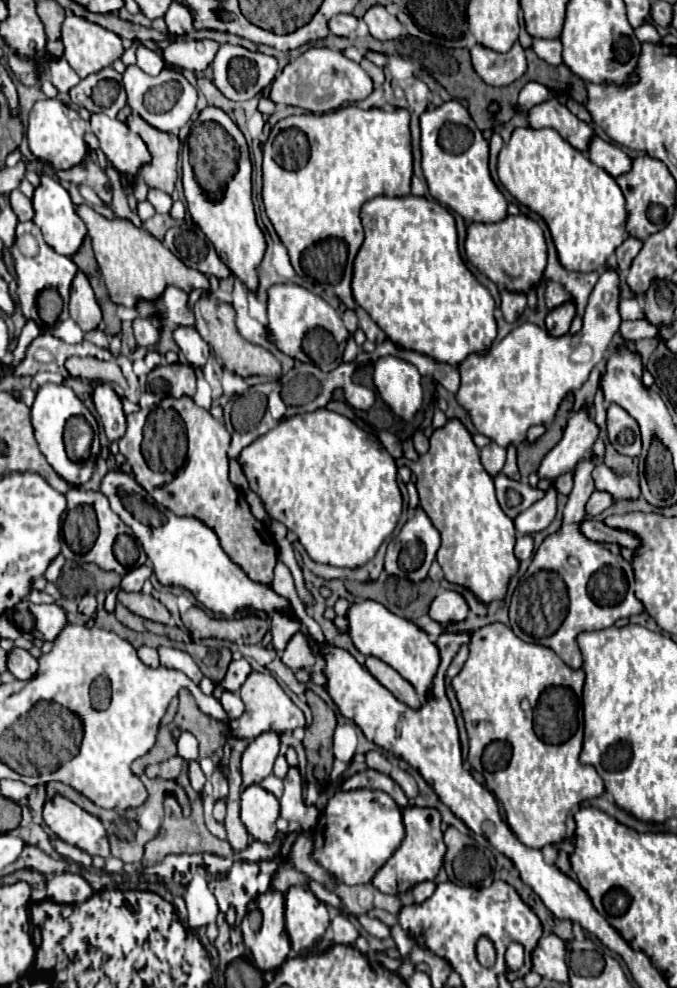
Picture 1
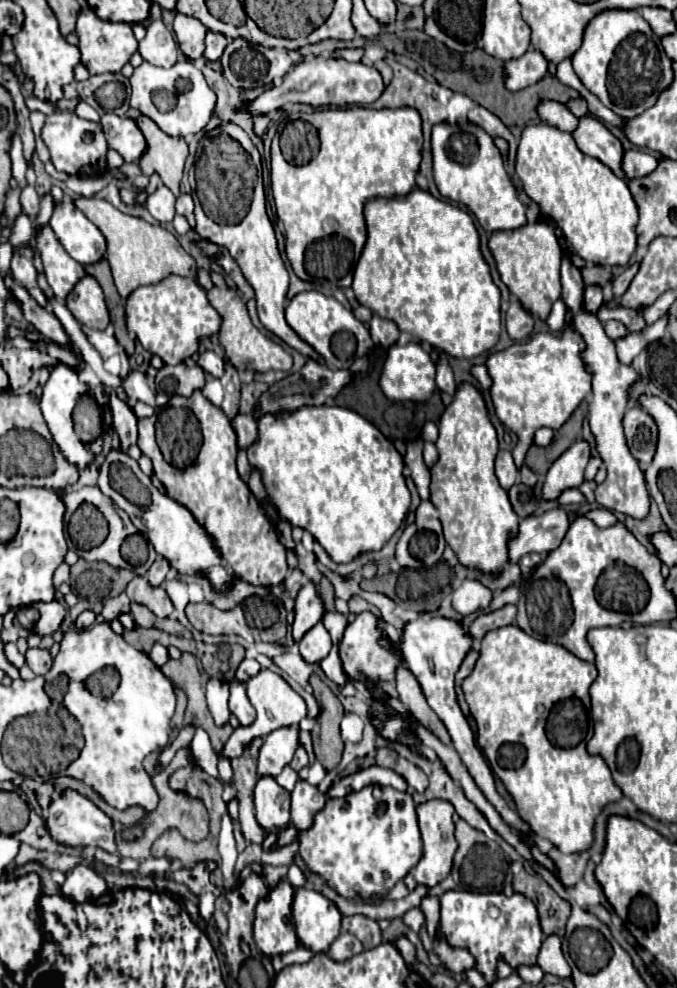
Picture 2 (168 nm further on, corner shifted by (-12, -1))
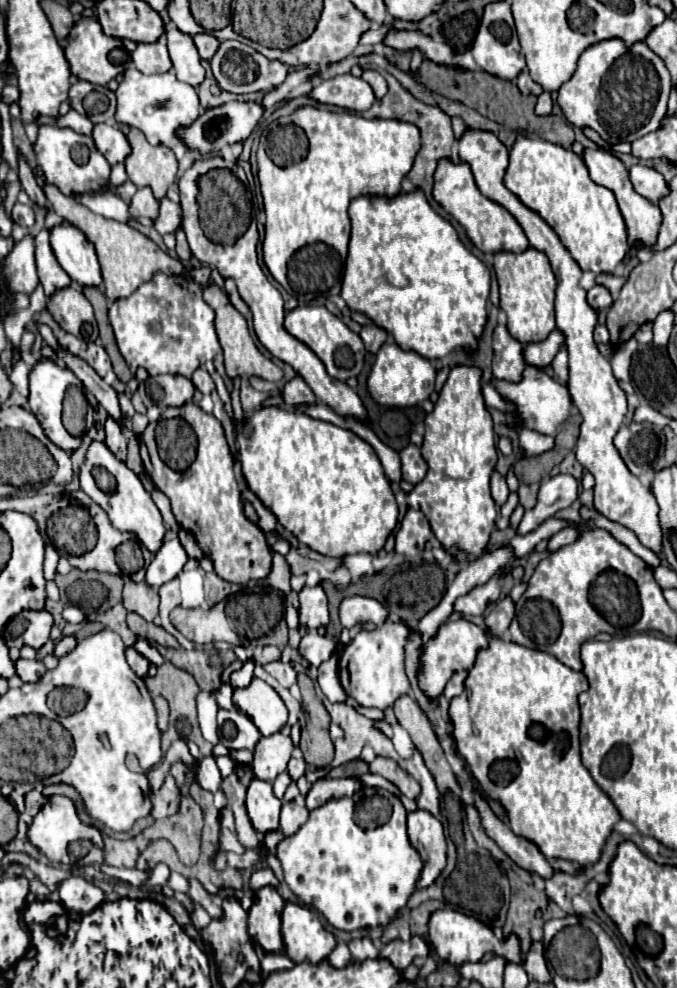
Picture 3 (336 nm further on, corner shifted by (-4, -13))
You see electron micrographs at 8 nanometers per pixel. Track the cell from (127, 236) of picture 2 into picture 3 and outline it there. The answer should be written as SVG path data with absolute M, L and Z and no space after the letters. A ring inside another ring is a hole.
M46 184L44 192L46 192L46 198L50 200L54 212L58 216L62 216L66 222L70 222L72 226L76 226L78 230L82 230L86 234L86 238L96 246L96 254L98 254L98 260L100 260L100 266L102 266L106 298L110 302L120 300L120 298L128 298L140 284L152 280L152 276L156 272L164 272L168 276L180 276L182 274L184 266L182 266L180 260L170 258L148 236L140 234L138 230L130 228L128 224L116 222L116 220L108 220L108 218L102 218L102 216L90 212L86 206L78 204L72 196L64 196L52 184Z

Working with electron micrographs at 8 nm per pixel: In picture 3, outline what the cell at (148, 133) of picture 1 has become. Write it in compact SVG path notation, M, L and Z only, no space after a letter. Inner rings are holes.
M130 128L130 134L128 134L128 142L132 146L132 154L128 156L128 160L124 162L126 164L126 174L128 174L128 180L132 184L136 184L138 188L142 186L150 186L156 200L162 200L166 196L166 190L168 186L176 180L176 172L178 172L178 160L174 156L174 152L170 148L164 148L164 146L150 146L148 140L144 138L144 134L138 130L138 128Z

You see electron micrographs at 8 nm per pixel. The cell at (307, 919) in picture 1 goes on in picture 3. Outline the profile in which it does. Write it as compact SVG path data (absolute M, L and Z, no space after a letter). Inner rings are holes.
M286 902L282 910L282 938L286 956L296 964L318 964L336 946L332 932L322 926L316 912L292 902Z

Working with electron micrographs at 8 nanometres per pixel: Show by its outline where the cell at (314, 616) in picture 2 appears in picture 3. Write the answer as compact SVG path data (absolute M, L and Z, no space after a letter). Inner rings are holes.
M320 586L302 588L300 596L300 632L304 630L318 630L320 626L328 624L328 600Z

